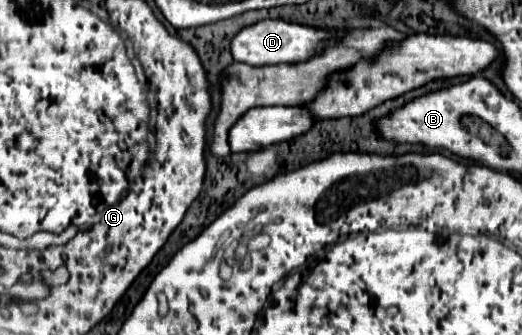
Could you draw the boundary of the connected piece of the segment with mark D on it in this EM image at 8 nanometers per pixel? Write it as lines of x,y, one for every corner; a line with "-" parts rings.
263,19
259,23
253,23
251,27
243,27
235,39
231,39
231,55
235,61
259,67
259,65
271,65
271,63
299,63
309,59
315,51
319,51
321,43
329,37
333,37
335,31
321,31
307,25
287,23
281,19

